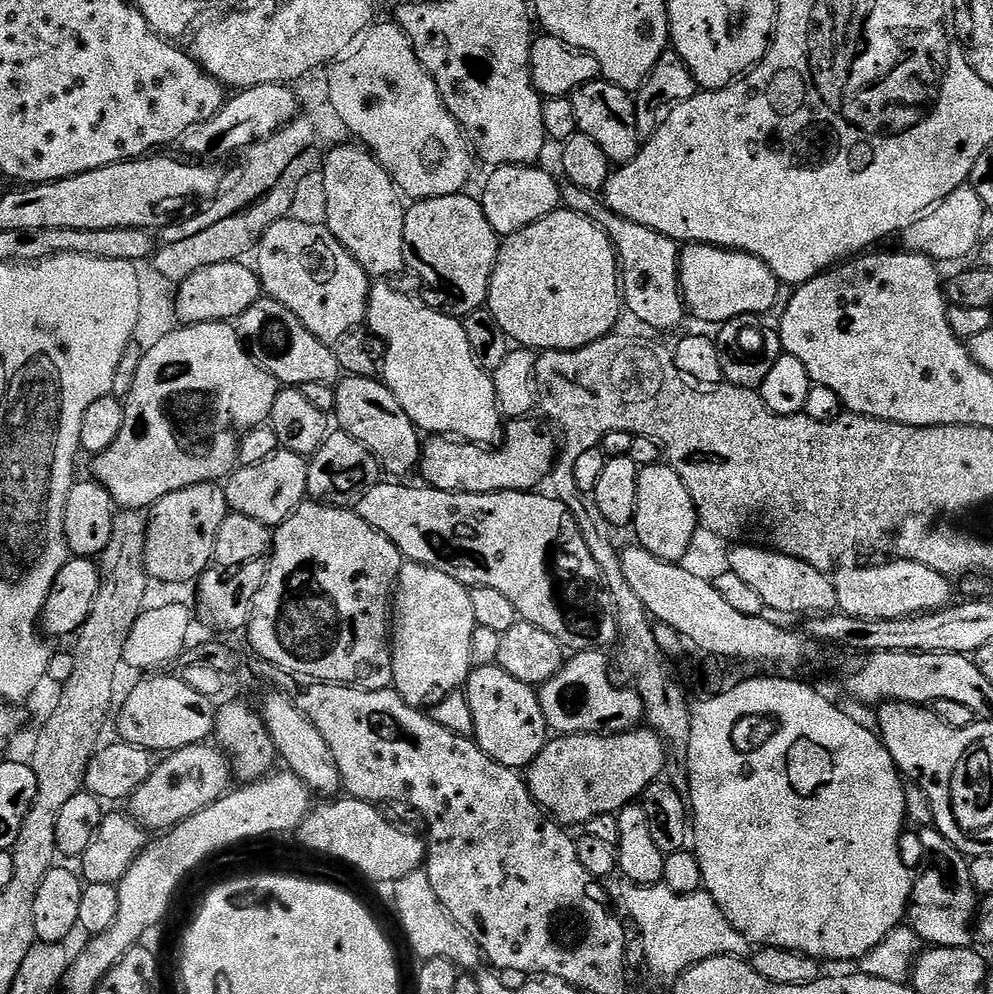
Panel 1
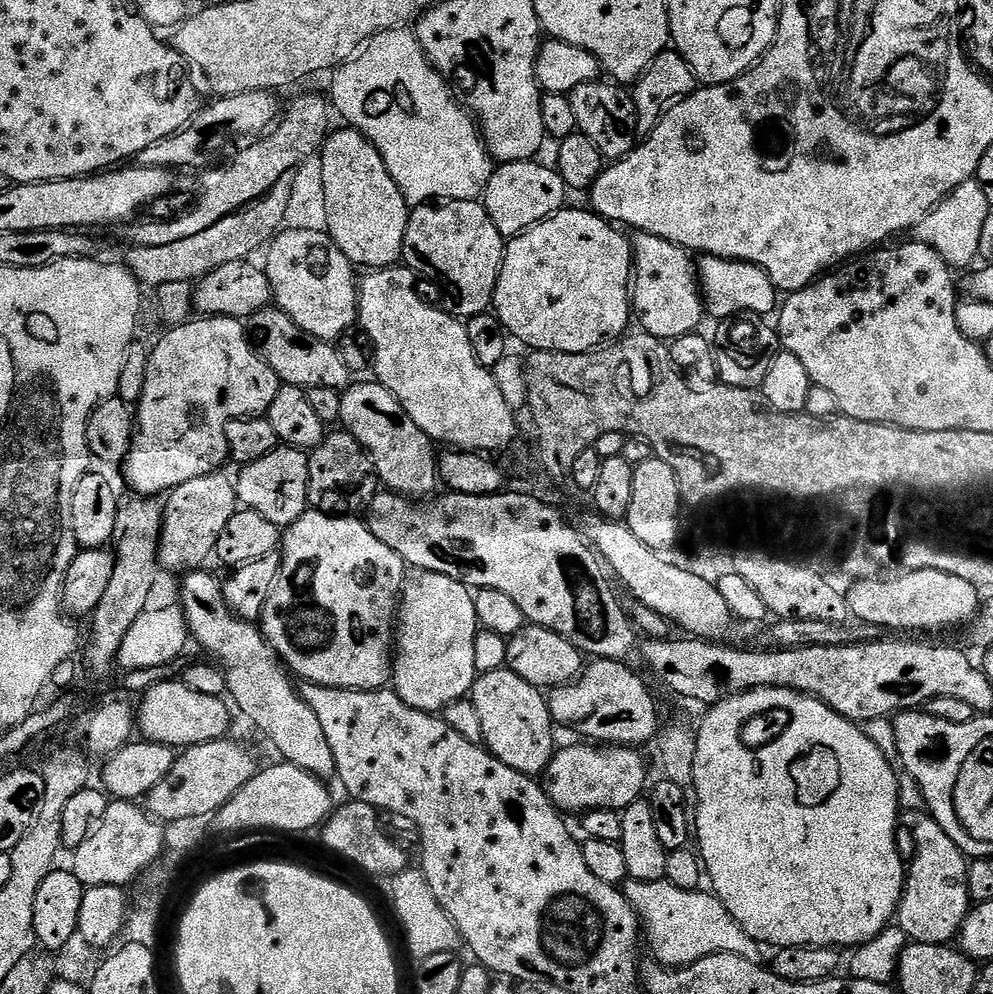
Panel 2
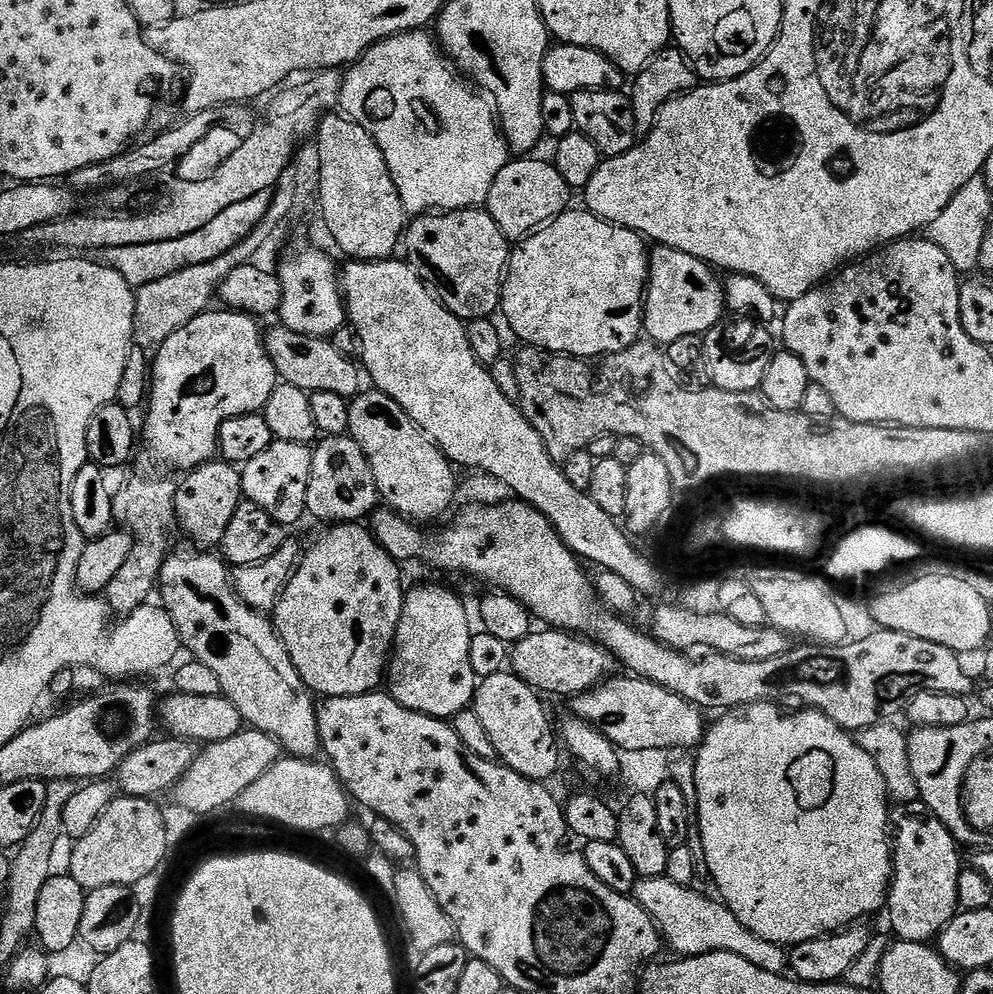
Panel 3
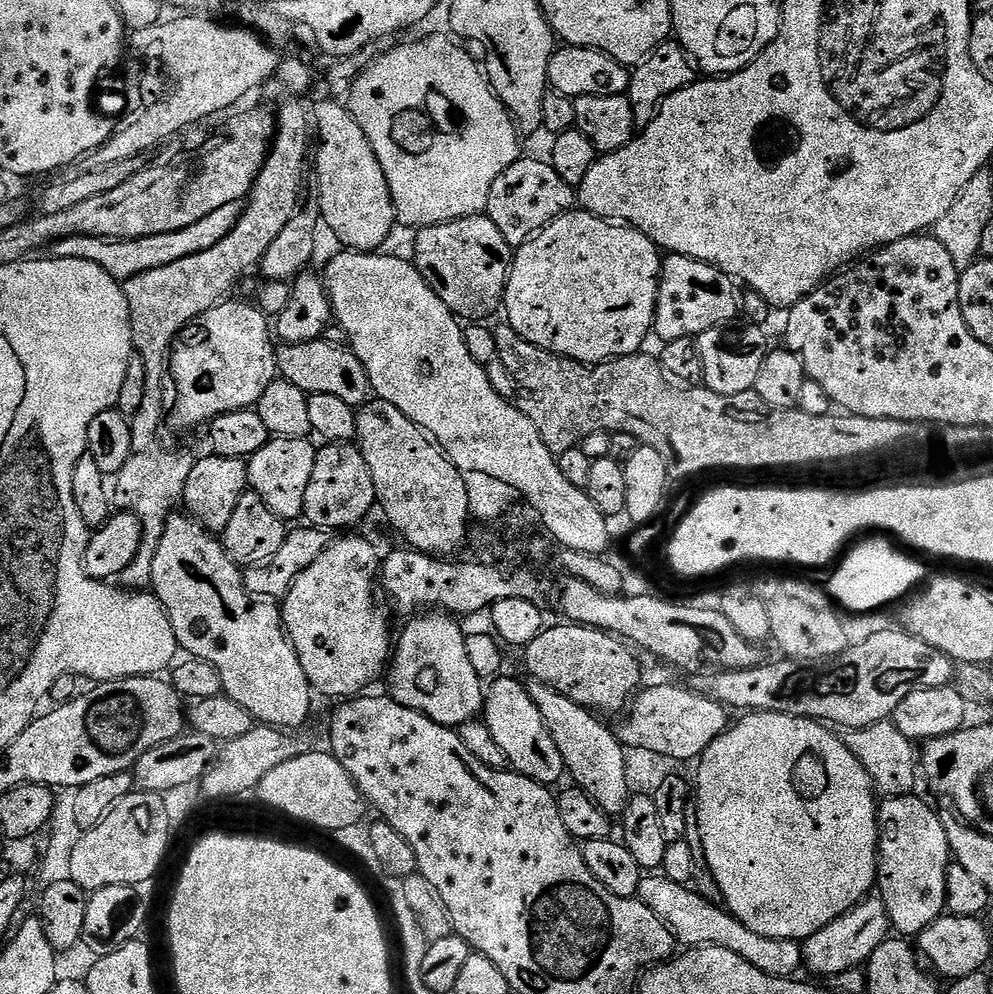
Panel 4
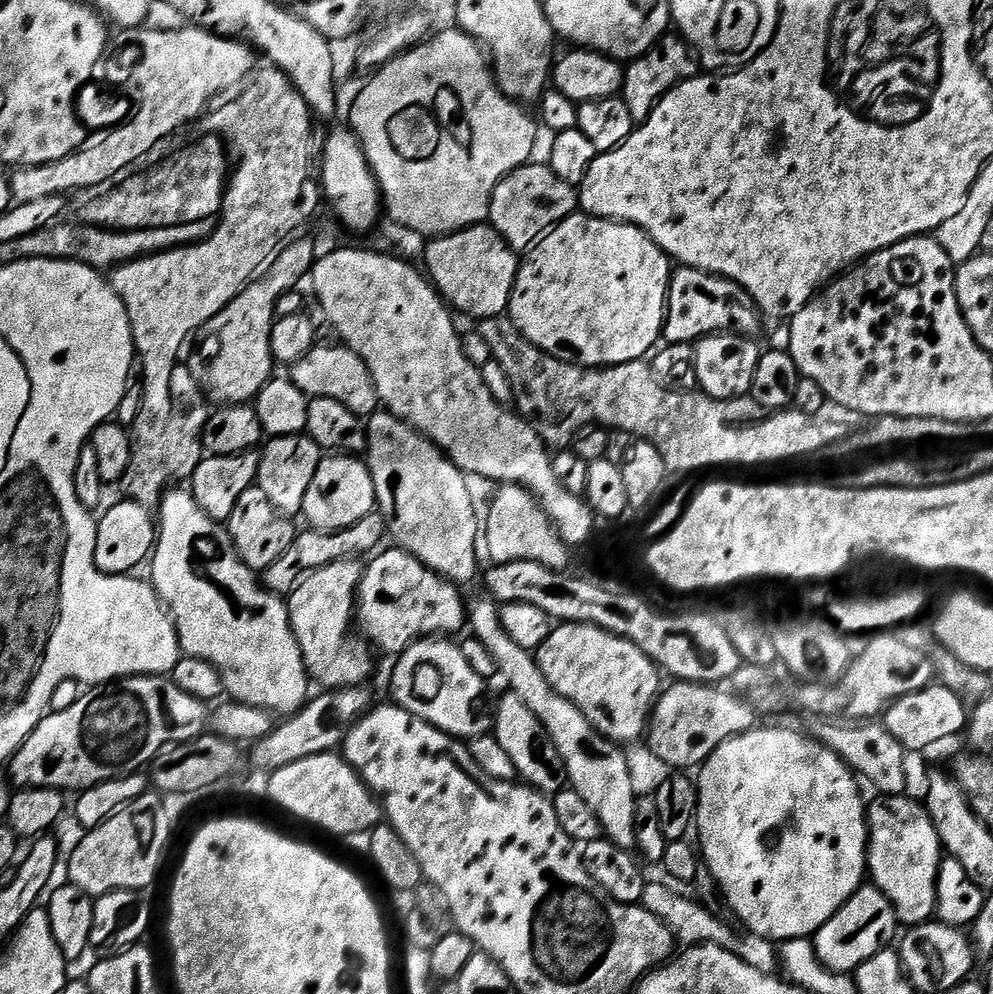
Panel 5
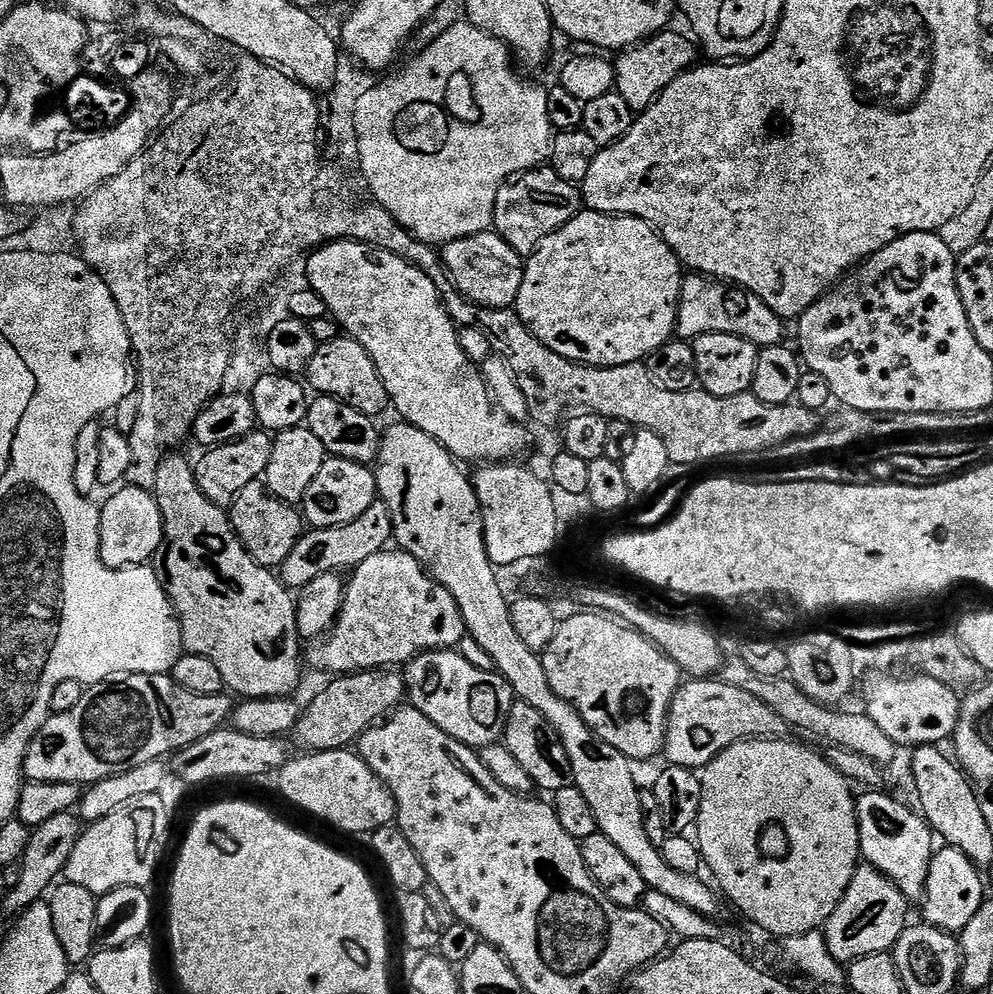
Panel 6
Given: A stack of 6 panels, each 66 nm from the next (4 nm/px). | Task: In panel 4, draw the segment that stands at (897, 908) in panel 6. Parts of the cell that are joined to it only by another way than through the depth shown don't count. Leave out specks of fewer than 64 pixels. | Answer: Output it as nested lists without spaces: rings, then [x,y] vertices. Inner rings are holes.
[[[869,898],[850,909],[842,918],[830,922],[830,926],[822,926],[818,934],[814,934],[802,944],[802,964],[816,976],[831,978],[851,968],[867,964],[868,960],[890,936],[890,925],[886,906],[879,898]]]

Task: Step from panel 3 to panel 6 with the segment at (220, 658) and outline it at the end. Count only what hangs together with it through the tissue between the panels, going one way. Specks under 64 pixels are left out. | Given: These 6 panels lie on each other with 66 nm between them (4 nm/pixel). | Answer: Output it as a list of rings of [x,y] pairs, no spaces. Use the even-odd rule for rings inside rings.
[[[180,454],[165,456],[162,466],[158,466],[154,495],[162,510],[166,553],[168,552],[168,557],[164,560],[165,573],[163,572],[163,575],[166,577],[168,597],[172,599],[172,607],[176,609],[176,617],[180,620],[184,652],[202,658],[210,658],[210,662],[214,662],[214,666],[218,666],[219,672],[222,673],[225,689],[237,697],[245,700],[275,700],[291,697],[292,691],[300,684],[300,664],[302,668],[302,637],[296,625],[296,600],[293,593],[281,584],[279,575],[273,569],[263,568],[258,562],[254,562],[254,558],[248,553],[246,546],[236,537],[229,513],[225,509],[219,508],[214,502],[210,502],[210,498],[206,498],[206,494],[202,494],[202,490],[196,481],[196,469],[193,461],[191,459],[188,461],[184,456],[176,455]]]

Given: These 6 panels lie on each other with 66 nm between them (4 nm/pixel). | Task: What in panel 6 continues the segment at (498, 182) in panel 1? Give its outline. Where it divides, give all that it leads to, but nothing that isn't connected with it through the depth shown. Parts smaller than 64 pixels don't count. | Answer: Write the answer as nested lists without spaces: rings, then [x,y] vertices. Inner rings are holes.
[[[537,166],[531,172],[521,172],[502,184],[494,202],[494,231],[520,255],[527,258],[535,252],[554,230],[566,226],[582,211],[582,192],[577,185],[558,178],[550,166]]]

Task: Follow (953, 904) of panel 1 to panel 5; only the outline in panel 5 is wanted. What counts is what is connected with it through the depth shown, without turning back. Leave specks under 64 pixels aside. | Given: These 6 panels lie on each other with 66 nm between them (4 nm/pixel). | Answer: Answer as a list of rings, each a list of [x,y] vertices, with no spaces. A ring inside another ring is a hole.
[[[883,794],[877,795],[869,801],[869,804],[866,808],[865,816],[868,820],[868,874],[873,882],[873,885],[882,890],[886,894],[891,902],[891,905],[894,906],[896,911],[897,921],[904,926],[913,926],[918,924],[924,924],[928,921],[931,921],[933,917],[936,916],[936,887],[938,886],[938,870],[940,869],[940,862],[942,859],[942,849],[940,846],[940,839],[938,838],[938,830],[934,830],[934,822],[930,818],[927,807],[923,803],[920,804],[916,800],[911,800],[908,797],[908,794],[901,794],[899,796],[885,796]]]

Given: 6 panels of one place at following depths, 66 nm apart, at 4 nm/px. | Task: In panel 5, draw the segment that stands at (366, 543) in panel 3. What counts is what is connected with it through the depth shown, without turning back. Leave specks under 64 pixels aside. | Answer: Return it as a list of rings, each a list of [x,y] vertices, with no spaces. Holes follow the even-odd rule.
[[[359,559],[339,560],[330,566],[322,566],[316,572],[309,572],[287,597],[288,617],[296,635],[298,646],[302,650],[304,664],[308,667],[308,675],[316,680],[324,690],[338,688],[355,688],[365,683],[364,679],[372,672],[373,649],[367,640],[359,635],[348,636],[348,631],[354,628],[354,613],[356,611],[356,592],[360,588],[360,579],[364,576],[364,568]]]

